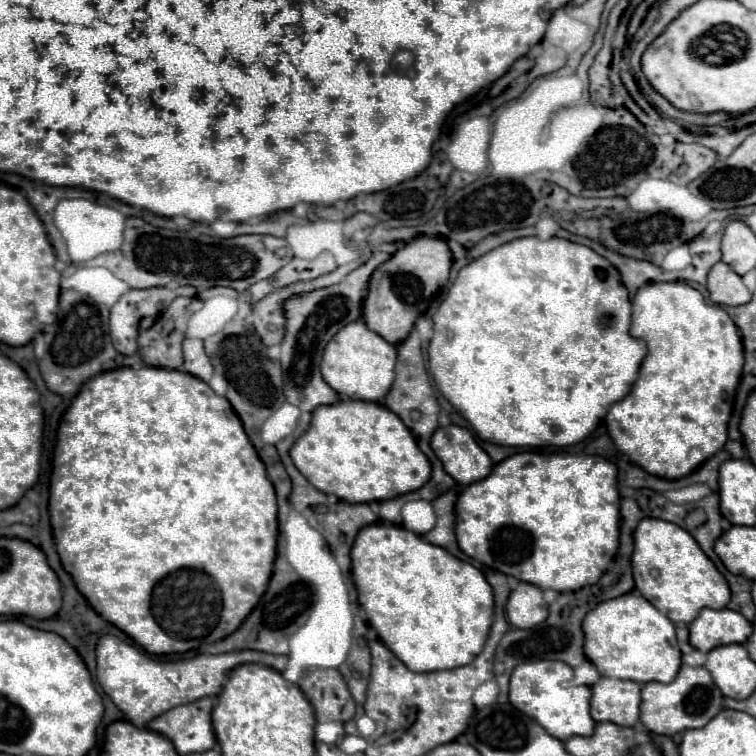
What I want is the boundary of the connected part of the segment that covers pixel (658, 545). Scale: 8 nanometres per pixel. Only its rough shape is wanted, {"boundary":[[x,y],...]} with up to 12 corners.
{"boundary":[[635,528],[635,588],[671,622],[729,604],[687,530]]}

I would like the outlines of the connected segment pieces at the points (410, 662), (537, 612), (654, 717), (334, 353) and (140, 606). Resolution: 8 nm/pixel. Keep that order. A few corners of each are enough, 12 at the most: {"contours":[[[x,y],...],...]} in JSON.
{"contours":[[[389,522],[351,562],[369,624],[413,672],[483,650],[493,590]],[[519,582],[507,602],[515,628],[547,618],[541,588]],[[703,666],[641,686],[641,722],[673,736],[703,728],[723,694]],[[349,322],[327,344],[323,380],[339,396],[379,402],[397,348]],[[103,372],[62,416],[62,568],[149,654],[263,596],[275,488],[227,398]]]}

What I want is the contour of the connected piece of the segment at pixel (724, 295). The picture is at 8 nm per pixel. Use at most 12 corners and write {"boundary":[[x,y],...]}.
{"boundary":[[725,262],[709,270],[715,304],[741,306],[751,292]]}

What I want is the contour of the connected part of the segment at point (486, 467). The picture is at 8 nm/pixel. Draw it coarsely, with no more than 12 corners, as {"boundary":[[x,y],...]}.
{"boundary":[[437,428],[431,448],[461,486],[485,478],[491,458],[473,434]]}

